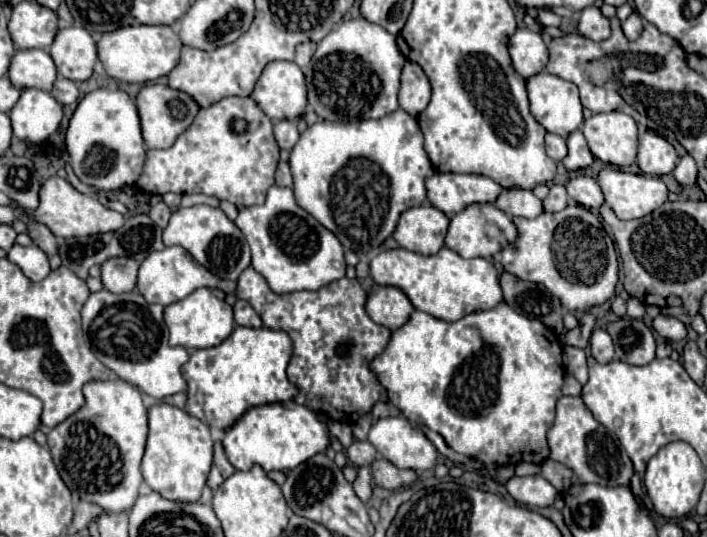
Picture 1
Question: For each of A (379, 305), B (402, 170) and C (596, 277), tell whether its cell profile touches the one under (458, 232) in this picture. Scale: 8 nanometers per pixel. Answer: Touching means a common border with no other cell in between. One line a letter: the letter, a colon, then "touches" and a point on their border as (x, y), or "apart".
A: apart
B: apart
C: touches (515, 240)

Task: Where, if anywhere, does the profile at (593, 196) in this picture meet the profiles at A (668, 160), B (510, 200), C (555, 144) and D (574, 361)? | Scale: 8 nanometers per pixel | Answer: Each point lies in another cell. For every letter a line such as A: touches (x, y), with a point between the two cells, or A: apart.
A: apart
B: apart
C: apart
D: apart

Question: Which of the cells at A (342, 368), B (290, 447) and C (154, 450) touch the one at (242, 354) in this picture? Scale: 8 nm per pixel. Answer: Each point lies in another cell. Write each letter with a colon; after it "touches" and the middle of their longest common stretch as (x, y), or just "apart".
A: touches (290, 357)
B: touches (251, 408)
C: touches (197, 418)

